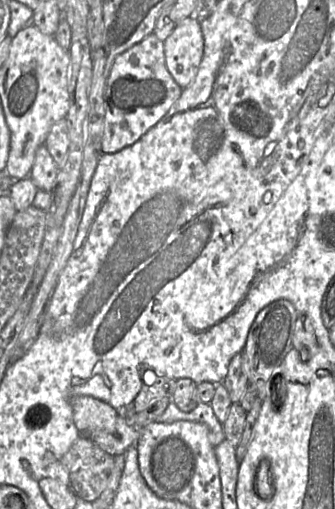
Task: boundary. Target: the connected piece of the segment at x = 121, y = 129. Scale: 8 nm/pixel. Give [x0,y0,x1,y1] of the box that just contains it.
[102,33,182,153]

